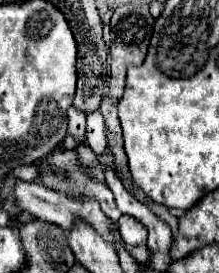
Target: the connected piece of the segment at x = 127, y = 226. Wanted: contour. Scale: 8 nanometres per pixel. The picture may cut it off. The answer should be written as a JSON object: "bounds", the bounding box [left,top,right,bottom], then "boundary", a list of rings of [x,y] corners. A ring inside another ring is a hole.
{"bounds":[118,215,148,247],"boundary":[[[122,215],[118,219],[118,229],[120,229],[120,235],[126,245],[130,245],[130,247],[146,245],[146,237],[148,237],[146,227],[142,223],[138,223],[136,219],[132,219],[130,215]]]}

